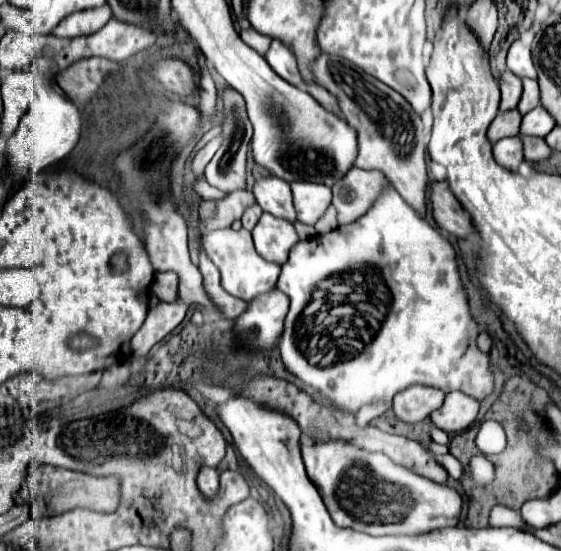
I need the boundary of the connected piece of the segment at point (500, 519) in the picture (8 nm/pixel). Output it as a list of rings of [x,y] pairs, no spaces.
[[[496,505],[490,511],[490,525],[492,527],[518,527],[518,529],[530,531],[530,525],[522,521],[520,509],[510,509],[506,505]]]

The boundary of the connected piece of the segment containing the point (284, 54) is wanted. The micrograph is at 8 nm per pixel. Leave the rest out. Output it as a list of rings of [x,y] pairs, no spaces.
[[[272,39],[272,45],[270,45],[268,53],[264,55],[264,59],[274,69],[274,73],[278,73],[284,81],[290,81],[290,85],[298,85],[298,89],[302,89],[302,77],[298,73],[296,57],[290,51],[290,47],[286,47],[278,39]]]

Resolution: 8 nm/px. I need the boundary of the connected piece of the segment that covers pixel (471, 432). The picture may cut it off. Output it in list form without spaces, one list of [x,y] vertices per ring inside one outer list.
[[[474,425],[474,427],[470,427],[468,431],[454,435],[454,439],[452,439],[452,443],[450,443],[450,453],[452,453],[458,461],[462,461],[462,465],[466,467],[466,471],[468,471],[470,459],[478,453],[478,447],[476,447],[476,443],[474,443],[476,431],[478,431],[478,427]]]

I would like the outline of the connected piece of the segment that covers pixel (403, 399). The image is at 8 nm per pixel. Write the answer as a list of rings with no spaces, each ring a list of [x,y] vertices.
[[[410,385],[404,391],[394,395],[394,413],[404,423],[420,423],[424,421],[434,409],[442,407],[444,393],[434,387],[424,385]]]

